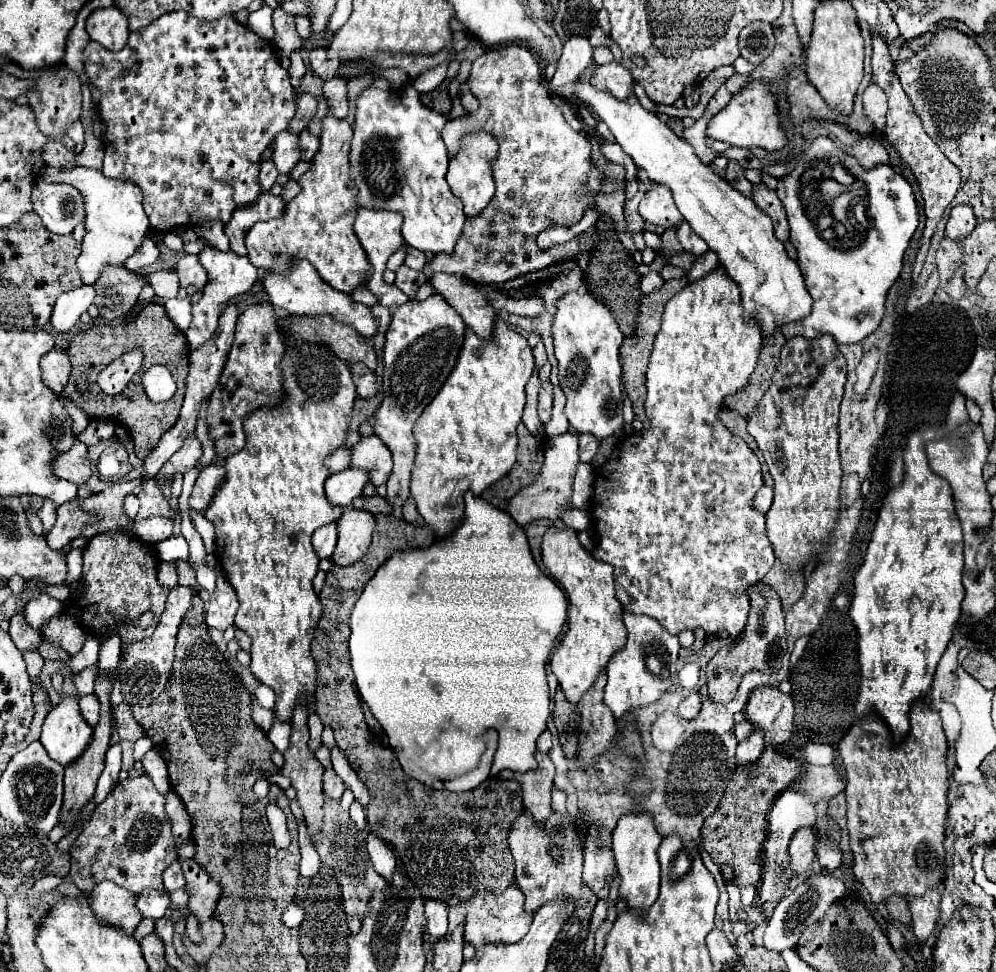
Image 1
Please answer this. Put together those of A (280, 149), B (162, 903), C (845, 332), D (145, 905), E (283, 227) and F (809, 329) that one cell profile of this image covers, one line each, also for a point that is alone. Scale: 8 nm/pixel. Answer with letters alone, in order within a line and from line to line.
A
B D
C F
E

